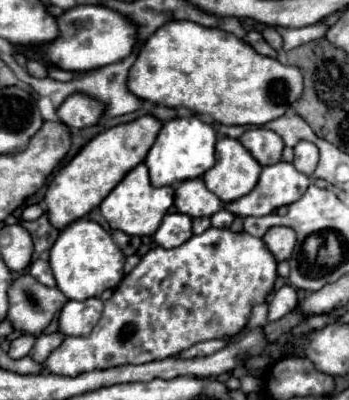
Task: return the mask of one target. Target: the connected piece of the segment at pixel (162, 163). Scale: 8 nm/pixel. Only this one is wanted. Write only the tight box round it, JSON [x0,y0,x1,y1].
[145,115,217,187]

